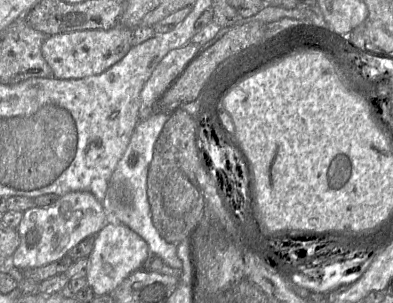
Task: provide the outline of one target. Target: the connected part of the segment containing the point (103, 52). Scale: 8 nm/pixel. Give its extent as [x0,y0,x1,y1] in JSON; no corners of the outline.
[41,25,133,79]

